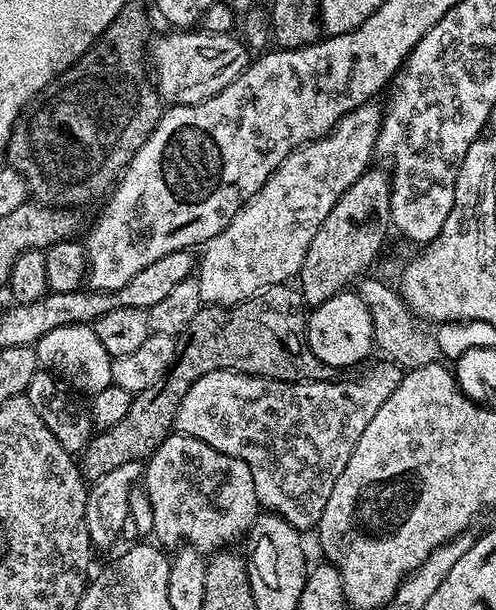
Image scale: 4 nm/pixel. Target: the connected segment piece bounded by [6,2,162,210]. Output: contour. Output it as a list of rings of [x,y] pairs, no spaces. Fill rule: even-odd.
[[[128,3],[118,18],[106,26],[104,33],[20,111],[10,134],[6,164],[22,174],[33,201],[64,210],[76,206],[72,204],[88,204],[100,195],[103,197],[115,185],[146,138],[150,138],[162,115],[162,101],[146,71],[149,40],[148,16],[143,6]]]

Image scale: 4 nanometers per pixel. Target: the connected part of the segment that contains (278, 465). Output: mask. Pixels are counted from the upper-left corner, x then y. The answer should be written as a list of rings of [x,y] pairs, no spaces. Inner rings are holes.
[[[387,358],[379,362],[381,364],[362,373],[357,380],[333,378],[287,384],[285,380],[267,380],[247,376],[245,372],[202,374],[182,397],[174,428],[181,436],[193,436],[206,442],[206,446],[214,446],[214,450],[222,450],[222,454],[230,454],[230,458],[246,462],[250,474],[254,474],[254,490],[260,508],[276,513],[304,534],[307,528],[315,529],[319,525],[322,510],[326,510],[326,502],[330,502],[334,482],[338,482],[338,474],[346,470],[346,462],[350,462],[350,454],[354,454],[362,430],[370,426],[370,418],[378,414],[382,402],[400,385],[400,365]]]

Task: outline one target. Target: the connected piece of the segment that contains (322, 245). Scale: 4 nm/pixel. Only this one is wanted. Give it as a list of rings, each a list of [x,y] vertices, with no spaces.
[[[369,167],[352,183],[350,190],[338,198],[334,210],[326,214],[326,222],[318,226],[318,234],[314,234],[298,273],[298,291],[304,297],[305,305],[315,306],[326,302],[331,296],[355,285],[367,273],[364,271],[379,258],[380,247],[390,233],[392,222],[392,182],[385,169],[383,172],[376,167]]]

